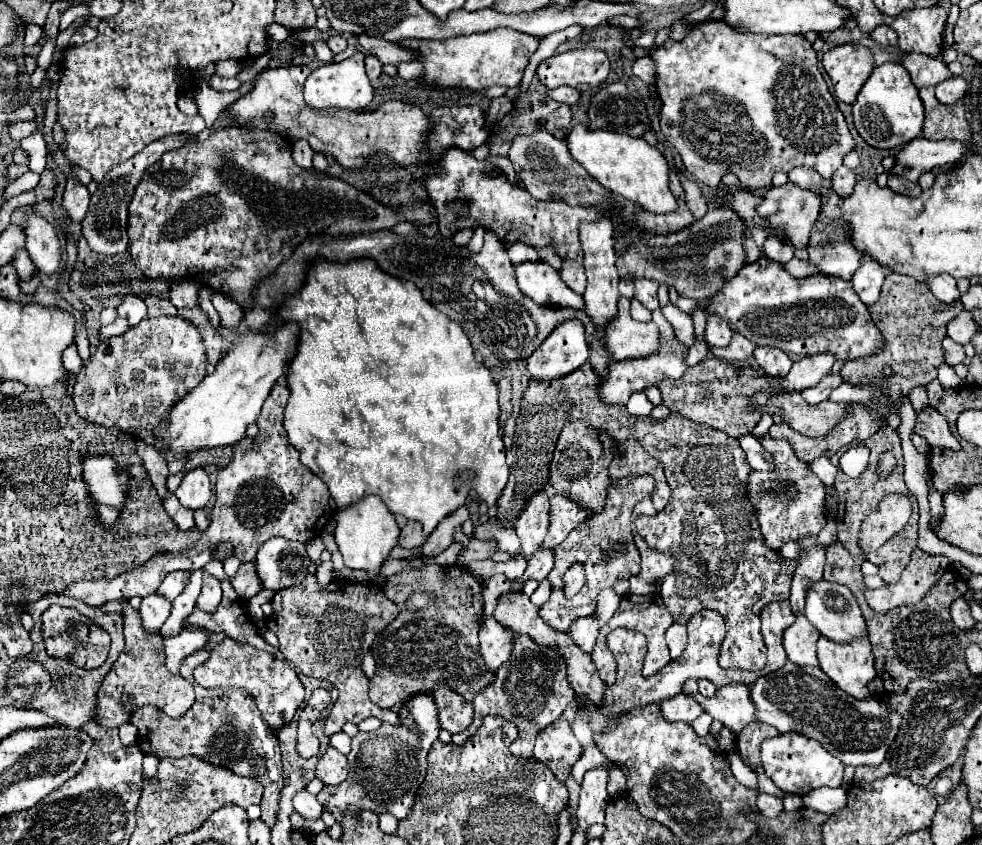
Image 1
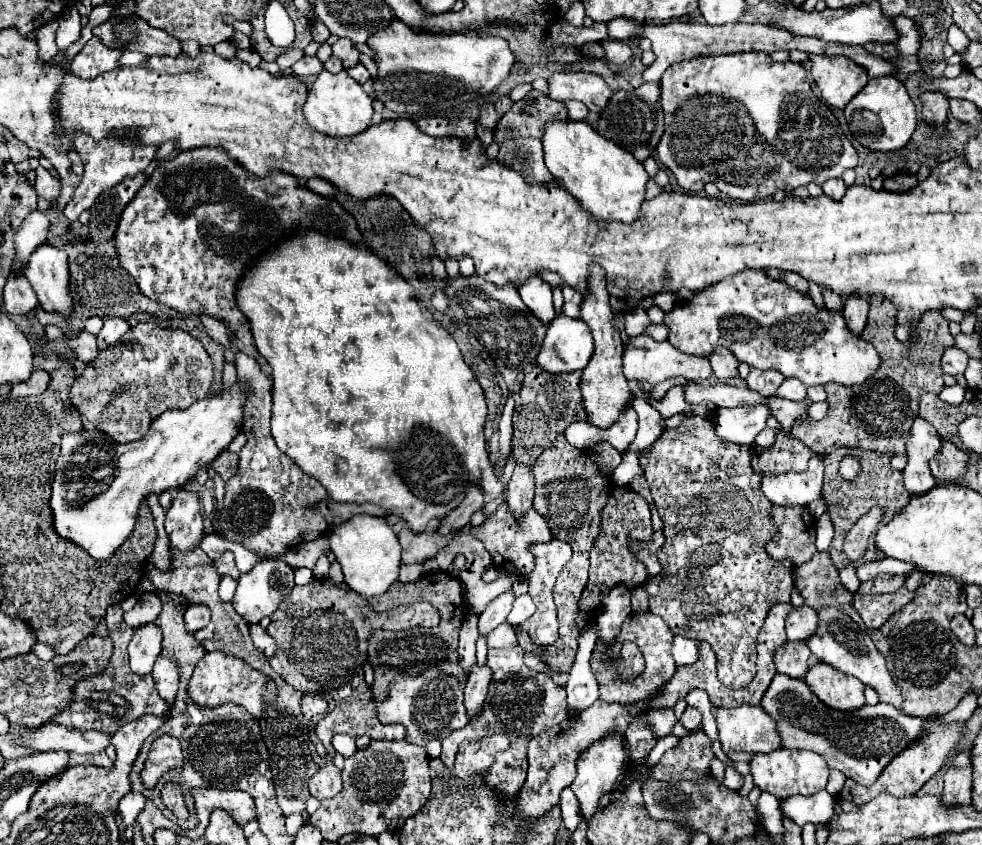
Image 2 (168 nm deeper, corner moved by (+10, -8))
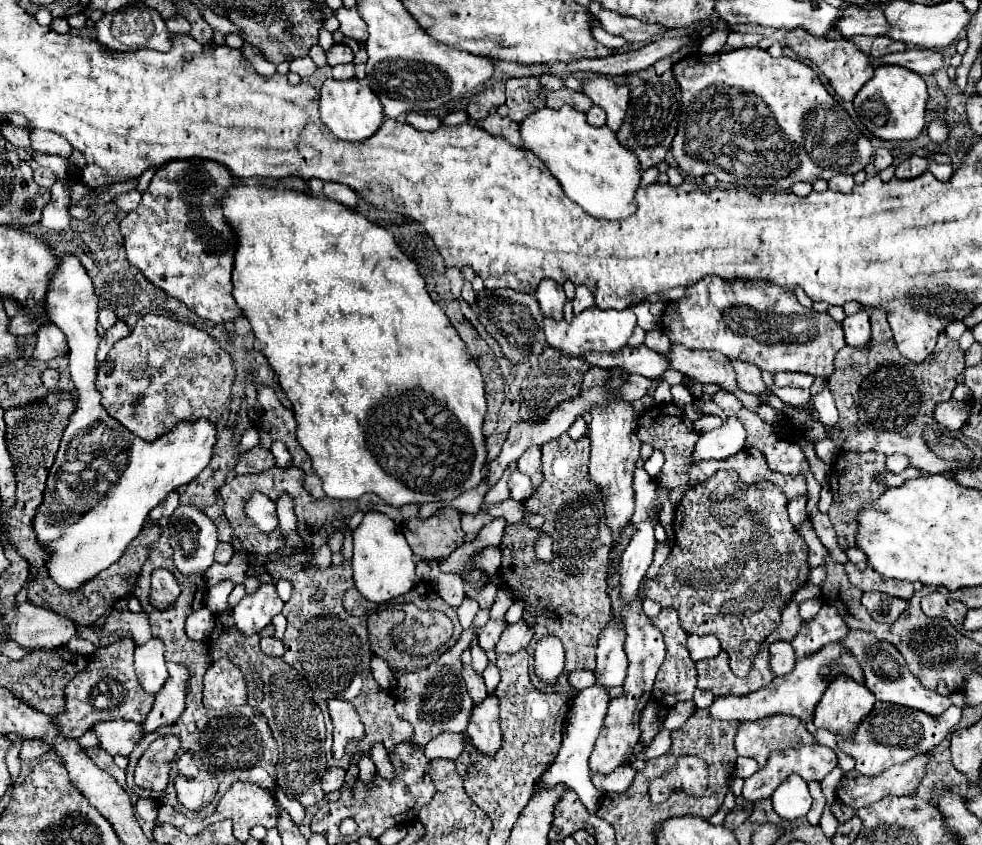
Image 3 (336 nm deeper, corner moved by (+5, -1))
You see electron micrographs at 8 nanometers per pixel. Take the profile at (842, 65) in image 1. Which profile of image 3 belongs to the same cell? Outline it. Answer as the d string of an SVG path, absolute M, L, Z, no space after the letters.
M795 29L785 35L783 47L789 47L799 59L805 59L813 63L815 67L819 67L819 71L829 79L833 91L843 101L853 101L857 91L873 77L871 59L859 47L855 47L855 43L851 43L849 39L843 39L843 37L841 39L815 39L815 37L809 37L809 33L805 33L803 29Z

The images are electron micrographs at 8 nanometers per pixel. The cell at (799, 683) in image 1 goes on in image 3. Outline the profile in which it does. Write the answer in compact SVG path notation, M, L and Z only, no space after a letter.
M877 701L873 707L873 713L865 717L865 721L859 725L857 735L853 741L845 741L843 737L837 737L837 745L843 753L851 755L855 759L855 769L865 775L879 775L887 771L891 765L905 763L911 757L919 753L927 753L935 745L939 745L949 731L959 723L961 709L951 705L943 715L941 721L935 717L929 717L927 713L921 713L917 709L905 709L901 705L889 705L885 701Z

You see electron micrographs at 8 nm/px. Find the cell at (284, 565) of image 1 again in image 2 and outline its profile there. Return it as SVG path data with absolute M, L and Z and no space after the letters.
M260 560L250 572L244 572L238 580L238 588L234 594L234 610L250 624L260 622L260 618L270 616L278 604L292 592L294 588L294 568L282 560Z

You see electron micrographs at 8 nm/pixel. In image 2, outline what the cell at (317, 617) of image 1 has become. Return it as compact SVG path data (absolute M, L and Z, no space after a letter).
M312 580L306 586L294 586L294 590L280 602L278 610L270 616L266 632L276 640L278 650L268 660L272 670L282 676L296 690L326 692L334 698L336 706L320 722L316 722L316 736L328 748L326 760L332 762L332 736L342 732L352 738L368 734L376 740L402 740L406 730L402 724L384 726L376 720L376 708L370 696L370 688L364 682L362 666L366 664L364 652L374 628L392 630L394 610L376 612L366 598L352 592L348 586L336 586L330 580Z

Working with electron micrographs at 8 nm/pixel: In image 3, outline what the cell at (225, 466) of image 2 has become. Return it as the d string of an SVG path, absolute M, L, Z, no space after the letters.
M255 447L251 451L247 451L239 465L235 467L237 475L247 475L247 473L259 473L265 471L269 467L275 467L275 457L267 447Z

